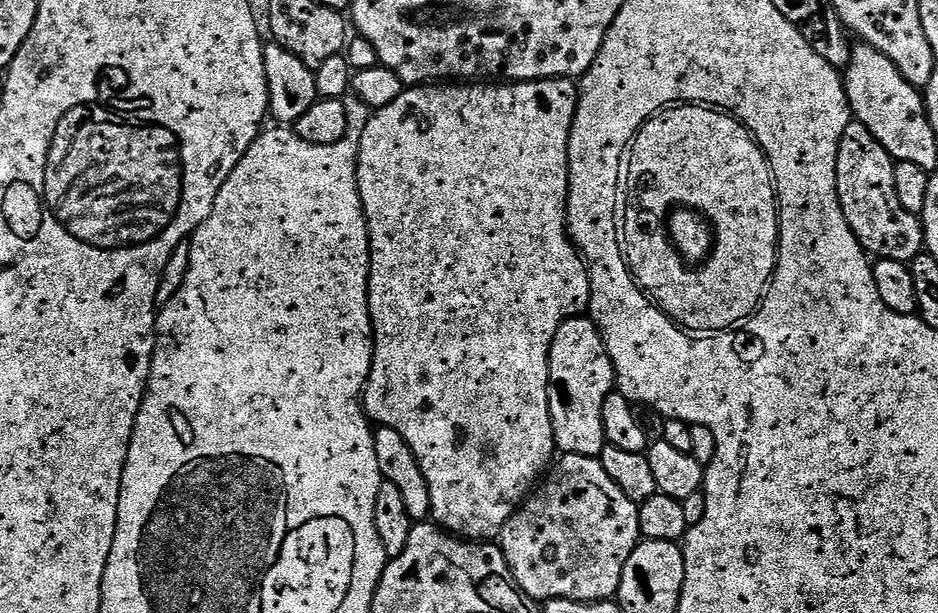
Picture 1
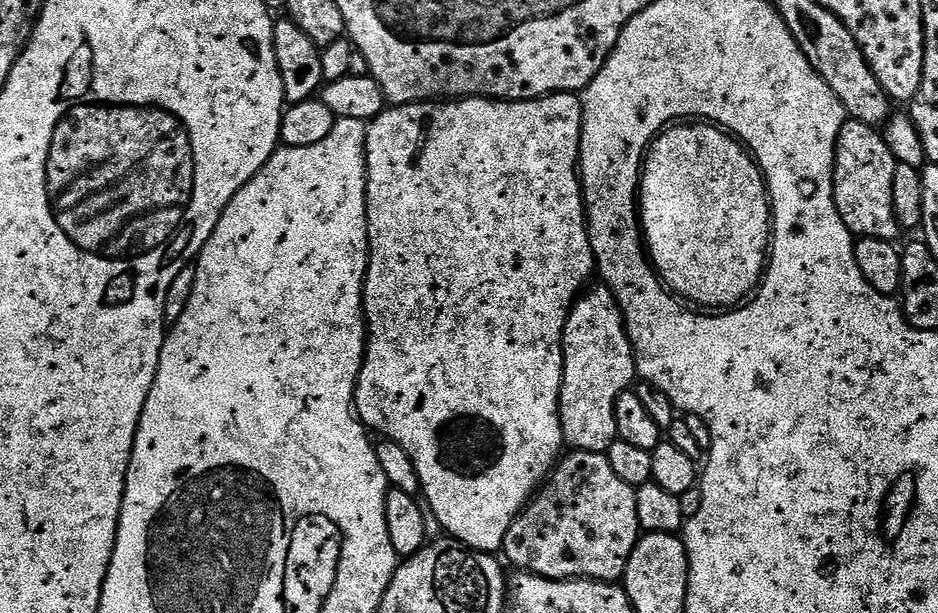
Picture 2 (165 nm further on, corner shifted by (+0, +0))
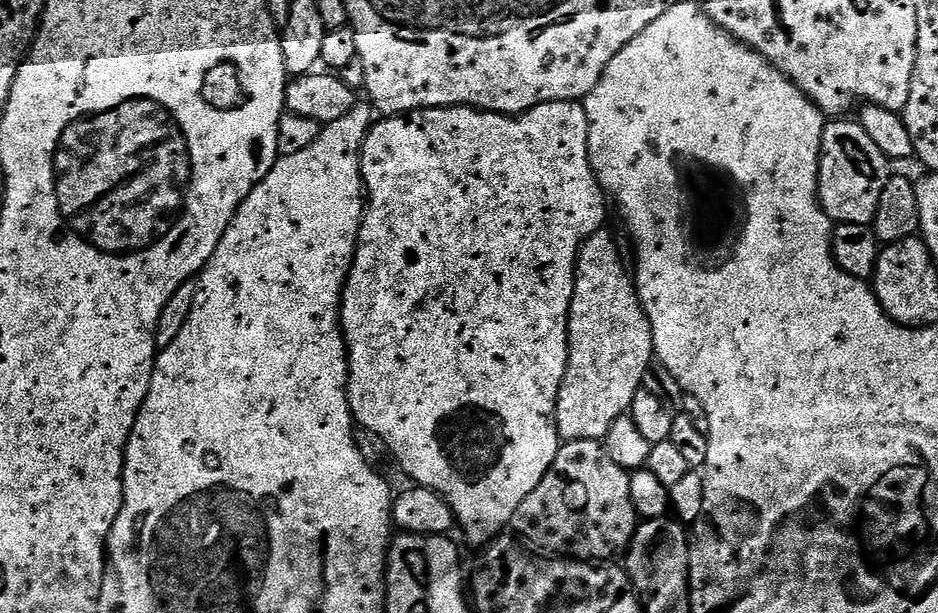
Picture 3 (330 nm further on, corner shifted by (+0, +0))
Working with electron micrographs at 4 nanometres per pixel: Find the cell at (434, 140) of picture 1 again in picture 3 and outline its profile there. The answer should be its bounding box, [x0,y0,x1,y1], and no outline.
[340,100,608,546]

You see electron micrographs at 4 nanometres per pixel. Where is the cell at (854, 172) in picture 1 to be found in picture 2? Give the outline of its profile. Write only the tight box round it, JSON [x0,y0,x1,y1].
[830,119,902,241]

